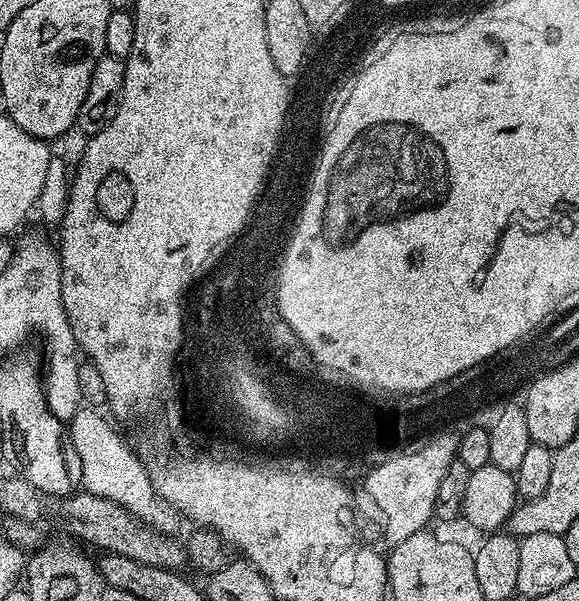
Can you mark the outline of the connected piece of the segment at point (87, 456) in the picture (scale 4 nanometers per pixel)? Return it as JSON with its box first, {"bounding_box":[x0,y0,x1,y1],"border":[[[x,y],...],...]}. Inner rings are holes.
{"bounding_box":[69,405,179,536],"border":[[[83,405],[69,422],[70,439],[81,460],[82,490],[119,505],[161,535],[176,536],[179,522],[177,511],[159,497],[142,458],[131,451],[117,433],[118,428],[106,419],[88,405]]]}

